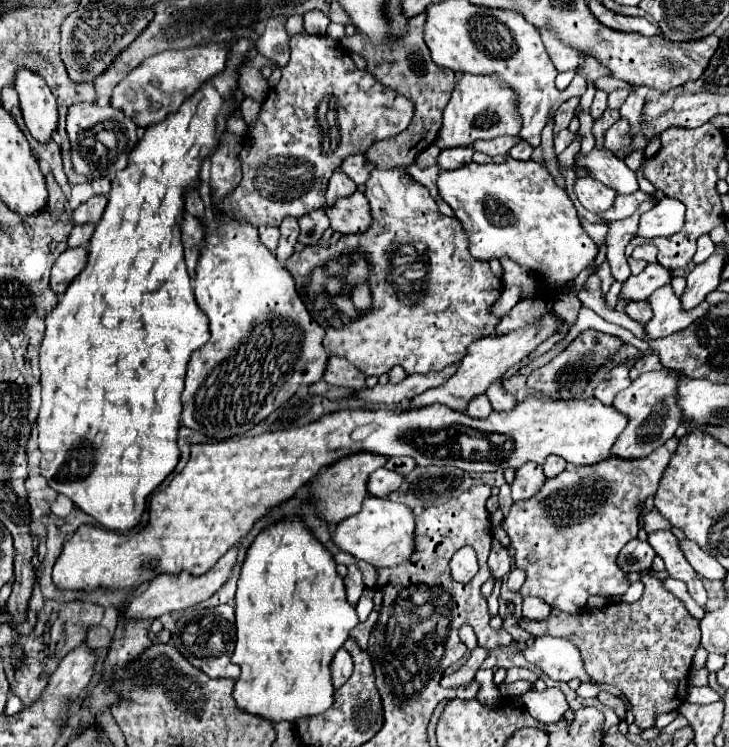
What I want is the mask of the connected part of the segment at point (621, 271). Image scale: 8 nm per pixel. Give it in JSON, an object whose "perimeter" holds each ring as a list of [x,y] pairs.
{"perimeter":[[[645,201],[632,217],[622,219],[622,221],[614,221],[614,223],[608,223],[610,233],[606,237],[606,259],[610,263],[612,277],[616,281],[626,281],[626,277],[630,275],[626,257],[624,257],[624,249],[626,249],[628,241],[636,235],[636,229],[638,229],[641,215],[650,210],[654,205],[653,201]]]}

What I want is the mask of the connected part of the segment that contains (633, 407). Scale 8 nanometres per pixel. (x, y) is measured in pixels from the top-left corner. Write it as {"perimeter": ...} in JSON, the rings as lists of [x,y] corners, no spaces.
{"perimeter":[[[668,369],[644,373],[624,391],[620,391],[612,403],[618,413],[628,417],[626,429],[620,433],[616,443],[612,445],[612,457],[620,459],[640,459],[648,457],[654,449],[664,445],[680,425],[680,409],[676,407],[676,387],[684,377],[678,373],[670,373]]]}

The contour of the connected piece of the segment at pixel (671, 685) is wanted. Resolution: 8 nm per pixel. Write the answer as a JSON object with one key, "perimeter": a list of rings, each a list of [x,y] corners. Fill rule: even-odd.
{"perimeter":[[[642,571],[640,581],[644,583],[644,595],[632,605],[610,603],[598,611],[582,609],[576,615],[552,609],[542,621],[518,617],[518,625],[532,637],[552,635],[574,641],[590,679],[620,689],[632,703],[636,725],[648,729],[656,715],[676,711],[686,701],[690,663],[700,645],[700,621],[696,621],[686,611],[684,603],[664,587],[662,579],[650,575],[650,571]]]}

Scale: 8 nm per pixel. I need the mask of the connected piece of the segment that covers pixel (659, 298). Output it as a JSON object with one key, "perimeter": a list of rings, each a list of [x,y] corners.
{"perimeter":[[[664,285],[664,289],[658,289],[656,293],[652,293],[652,297],[648,297],[648,303],[652,307],[654,317],[650,323],[646,323],[644,335],[652,341],[660,337],[668,337],[678,329],[686,329],[692,321],[696,321],[710,309],[710,305],[704,301],[696,309],[684,311],[680,307],[680,299],[672,291],[672,285]]]}

